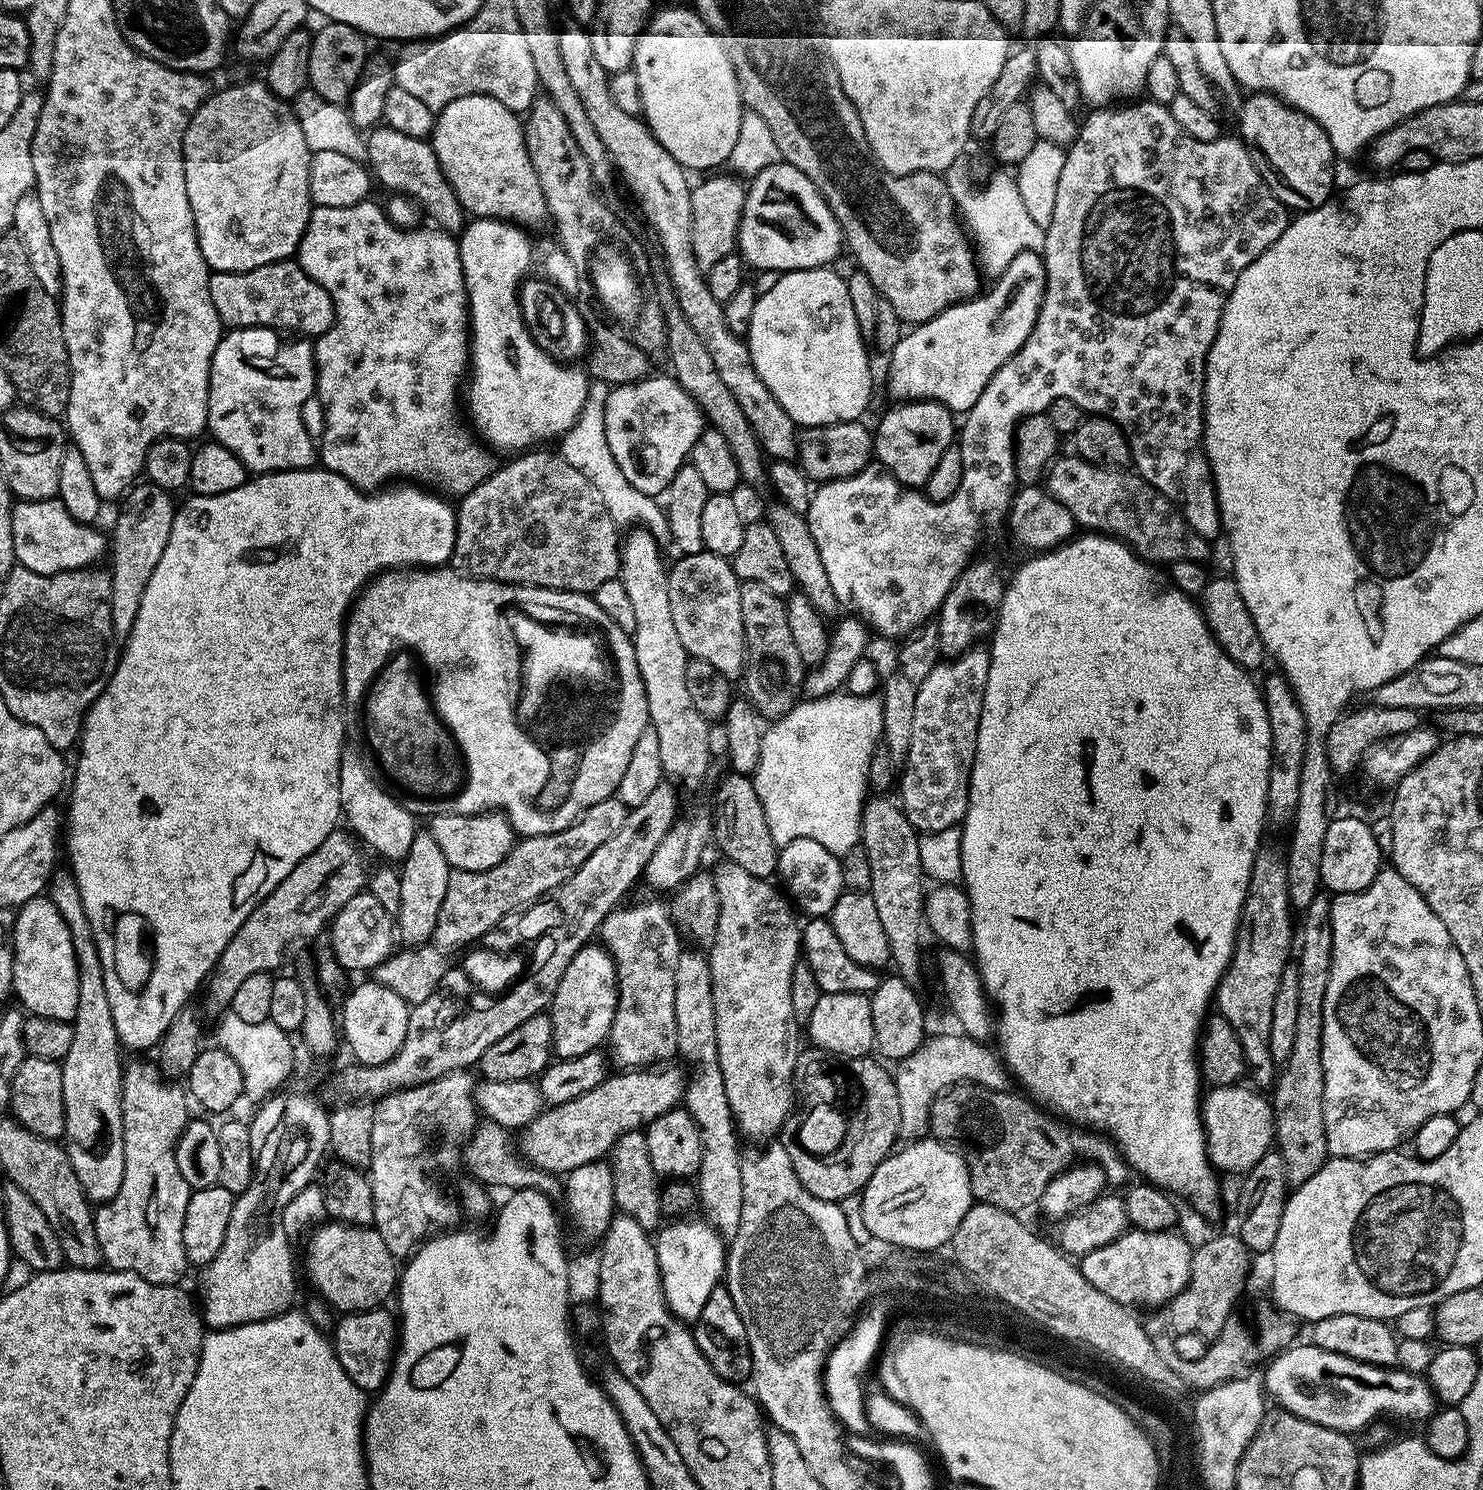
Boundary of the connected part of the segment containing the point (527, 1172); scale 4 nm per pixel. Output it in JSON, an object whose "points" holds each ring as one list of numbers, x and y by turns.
{"points":[[487,1118,481,1119,472,1131,472,1137,462,1153,462,1164,473,1181,484,1185,485,1189,508,1188,512,1192,521,1192,527,1188,538,1190,545,1198,559,1197,562,1192,562,1180,555,1172,536,1168,530,1161,520,1155,514,1136,509,1129,498,1126,498,1122]]}

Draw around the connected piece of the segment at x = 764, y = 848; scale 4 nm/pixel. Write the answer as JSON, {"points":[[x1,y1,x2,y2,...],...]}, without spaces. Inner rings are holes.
{"points":[[729,771,727,775,728,777,716,788,716,800,720,803,720,809,714,812,715,847,718,846,724,851,725,861,742,866,742,870,754,874,754,878,768,880,775,877,779,866,778,845,770,834,770,826,766,822,766,810,762,810,762,802,754,790,751,775,734,771]]}

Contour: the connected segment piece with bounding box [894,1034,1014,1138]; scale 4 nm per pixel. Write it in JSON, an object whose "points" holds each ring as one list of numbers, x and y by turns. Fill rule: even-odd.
{"points":[[963,1034,955,1035,927,1039,919,1051,899,1061,897,1068,900,1069,895,1069,894,1079,900,1103,900,1132,908,1135,908,1138,919,1137,928,1128,932,1104,941,1092,953,1084,979,1084,982,1088,999,1092,1009,1091,1013,1087,1013,1077,993,1049,991,1052,985,1043,971,1040]]}

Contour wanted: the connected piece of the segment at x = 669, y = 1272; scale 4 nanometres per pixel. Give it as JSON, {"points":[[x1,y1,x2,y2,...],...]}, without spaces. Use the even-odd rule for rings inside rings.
{"points":[[676,1218,655,1233,654,1243,662,1290,670,1310,685,1322,694,1322,714,1290,726,1276,726,1240,707,1219]]}

